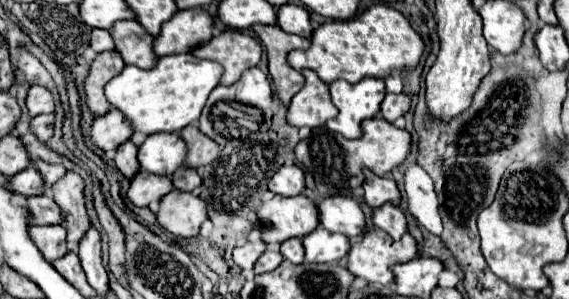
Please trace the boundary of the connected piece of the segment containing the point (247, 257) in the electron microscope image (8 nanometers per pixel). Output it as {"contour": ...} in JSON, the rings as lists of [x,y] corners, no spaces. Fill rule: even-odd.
{"contour":[[[257,240],[257,242],[247,242],[247,244],[237,246],[237,248],[233,250],[233,262],[235,262],[241,270],[251,272],[253,266],[255,266],[255,262],[257,262],[257,258],[259,258],[259,254],[261,254],[263,250],[265,250],[265,244],[263,244],[261,240]]]}

